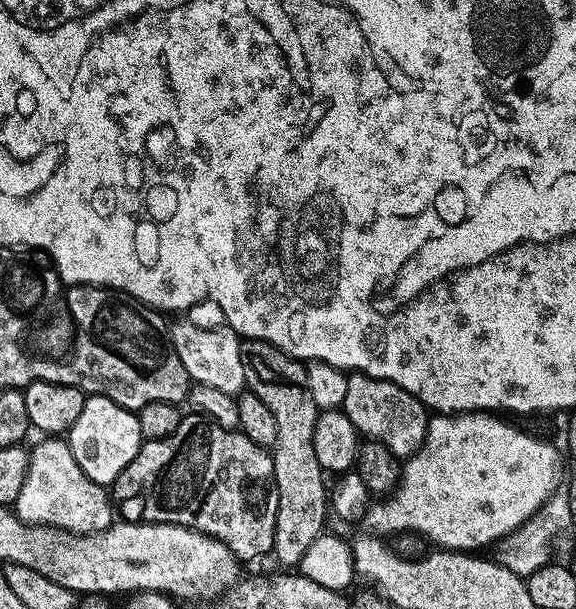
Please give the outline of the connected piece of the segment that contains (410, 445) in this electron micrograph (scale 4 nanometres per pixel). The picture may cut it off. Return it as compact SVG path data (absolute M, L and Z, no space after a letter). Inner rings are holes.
M357 372L351 373L341 409L352 421L359 435L384 444L395 459L405 460L412 457L426 439L430 419L426 406L414 394L404 392L390 381L380 381L379 378L370 378Z

